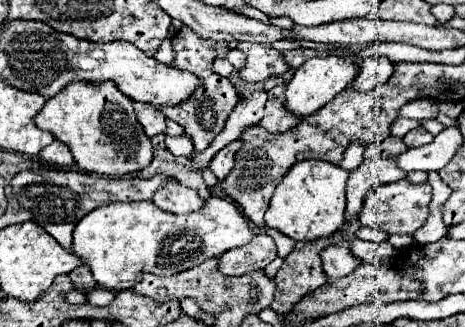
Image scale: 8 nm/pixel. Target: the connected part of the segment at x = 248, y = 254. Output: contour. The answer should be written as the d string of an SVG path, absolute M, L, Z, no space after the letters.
M256 234L246 246L224 252L218 258L218 270L224 276L242 276L266 268L274 260L274 240L268 234Z

